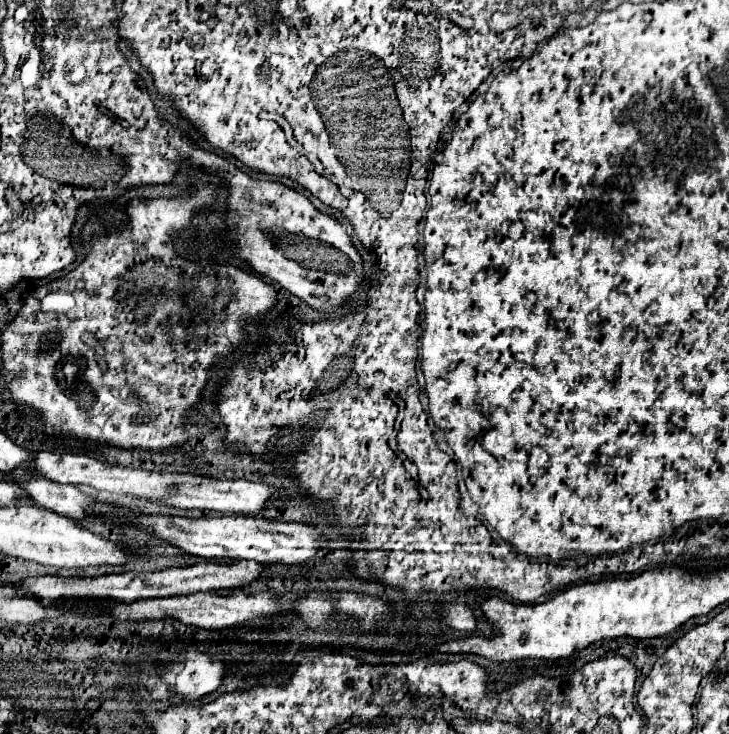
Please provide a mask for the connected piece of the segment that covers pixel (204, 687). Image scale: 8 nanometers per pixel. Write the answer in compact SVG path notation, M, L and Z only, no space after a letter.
M191 651L188 653L188 663L176 675L176 685L172 692L180 693L184 699L198 699L220 687L222 673L222 659L212 659L206 653Z

